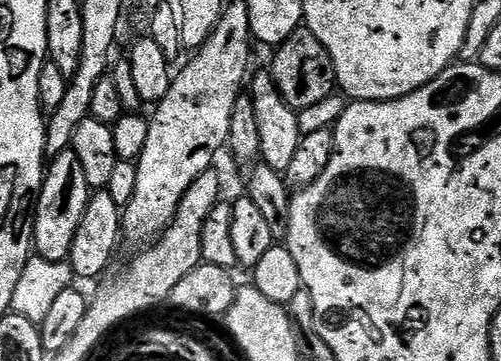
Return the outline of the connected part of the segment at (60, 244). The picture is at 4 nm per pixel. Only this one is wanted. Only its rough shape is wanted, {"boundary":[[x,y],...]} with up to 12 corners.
{"boundary":[[77,153],[46,164],[34,254],[70,260],[93,188]]}

